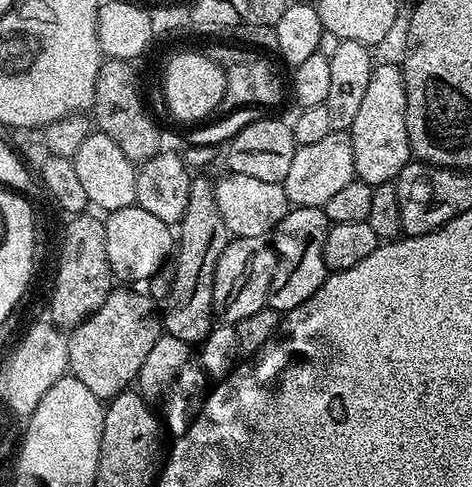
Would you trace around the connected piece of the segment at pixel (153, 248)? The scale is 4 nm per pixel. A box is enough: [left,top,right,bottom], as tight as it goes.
[106,205,174,284]

